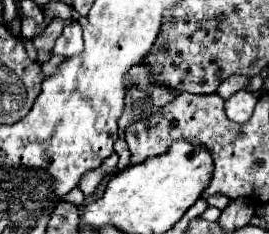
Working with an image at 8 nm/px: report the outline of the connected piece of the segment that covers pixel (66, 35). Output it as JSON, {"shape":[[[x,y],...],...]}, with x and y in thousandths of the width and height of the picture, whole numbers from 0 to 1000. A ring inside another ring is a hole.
{"shape":[[[264,90],[264,107],[242,107],[227,158],[204,184],[197,226],[227,244],[271,244],[309,218],[309,158],[301,158],[301,107],[286,90]]]}

